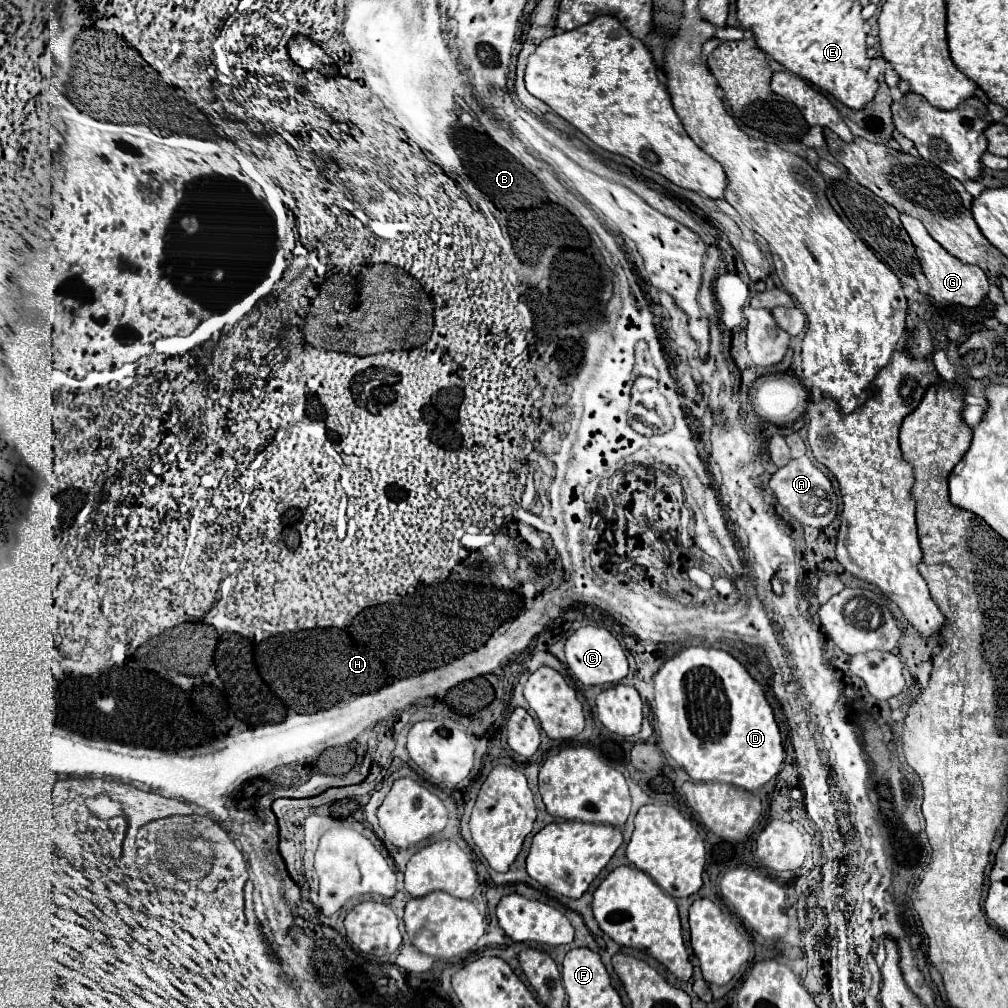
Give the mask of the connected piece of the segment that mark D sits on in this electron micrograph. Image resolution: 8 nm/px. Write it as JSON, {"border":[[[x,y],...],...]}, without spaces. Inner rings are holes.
{"border":[[[689,647],[669,659],[653,683],[661,743],[693,781],[721,781],[755,791],[781,771],[785,749],[773,709],[761,685],[727,651]]]}

